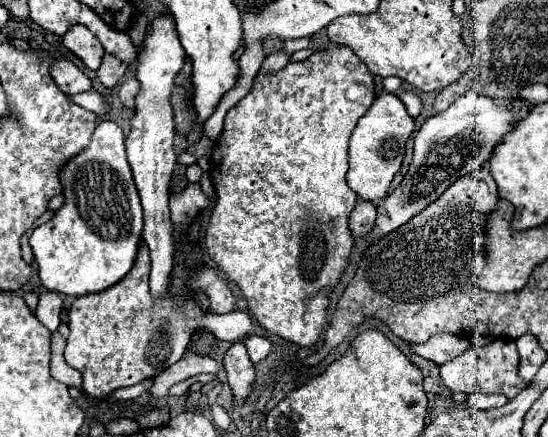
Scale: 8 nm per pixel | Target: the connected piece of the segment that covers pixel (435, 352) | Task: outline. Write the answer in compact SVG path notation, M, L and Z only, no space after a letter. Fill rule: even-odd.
M441 333L441 335L431 337L423 345L411 345L411 349L415 353L419 353L421 357L431 359L437 365L443 365L445 361L453 359L455 355L461 355L465 351L465 345L469 345L469 339L467 337L457 337L457 335Z

